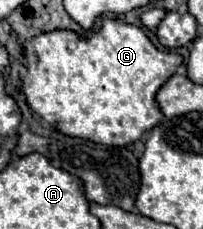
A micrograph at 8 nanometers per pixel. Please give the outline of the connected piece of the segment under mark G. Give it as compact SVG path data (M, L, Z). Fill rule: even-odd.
M103 19L103 27L87 39L67 29L41 33L39 37L33 37L31 41L27 41L27 45L23 45L23 55L27 73L21 79L21 85L29 107L63 135L115 147L137 141L145 131L153 129L161 121L163 115L155 103L155 93L183 63L181 55L159 51L143 33L143 29L113 19Z

